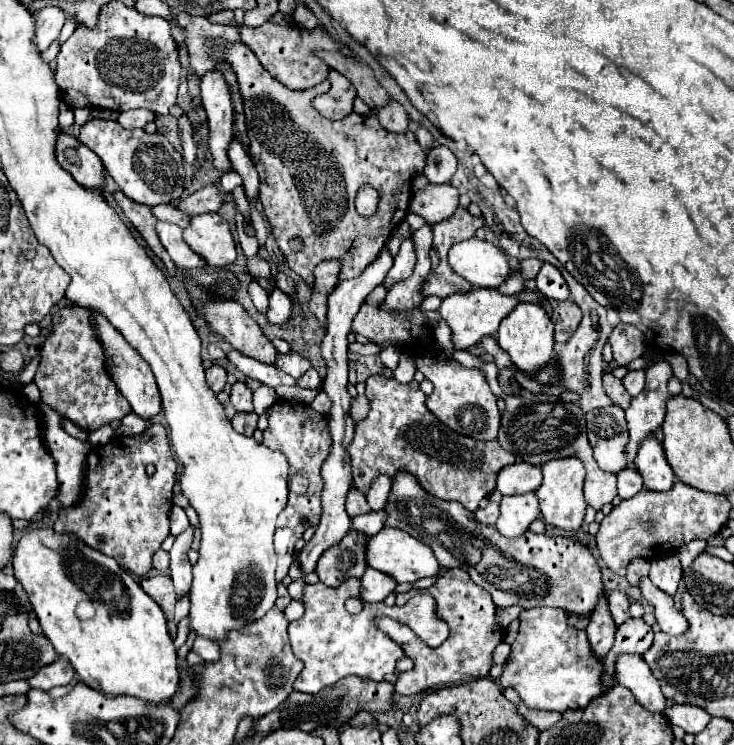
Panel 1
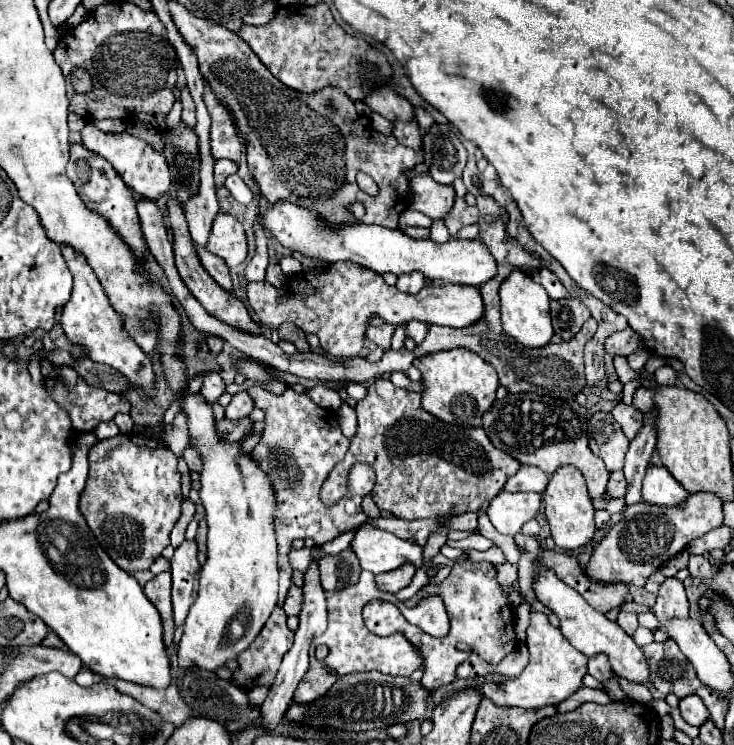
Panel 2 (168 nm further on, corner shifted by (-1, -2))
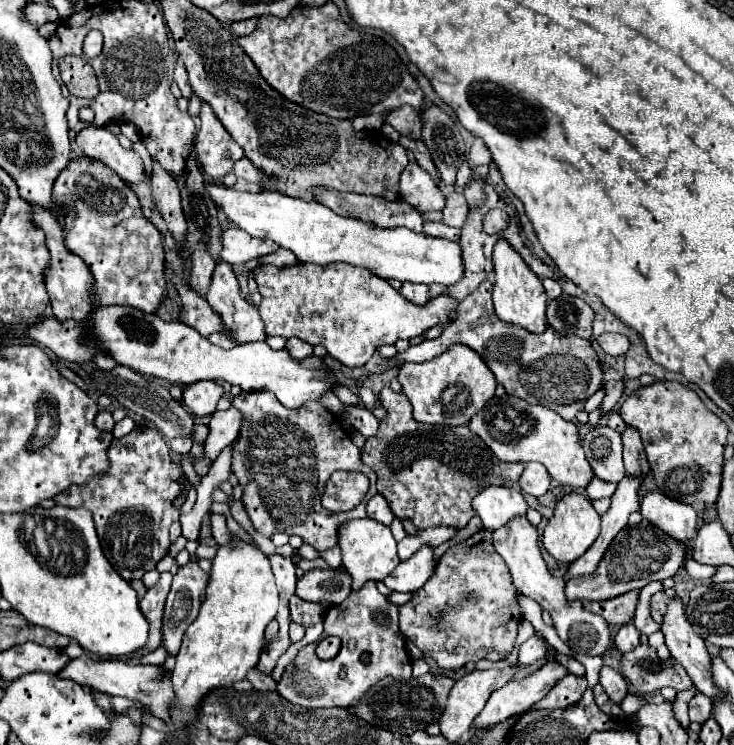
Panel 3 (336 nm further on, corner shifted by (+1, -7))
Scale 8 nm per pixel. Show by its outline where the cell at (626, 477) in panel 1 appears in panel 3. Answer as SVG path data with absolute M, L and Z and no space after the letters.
M595 477L595 479L591 481L591 485L587 485L585 493L587 493L587 497L589 497L591 501L595 501L595 499L603 499L603 497L613 497L615 489L617 489L617 483L607 483L607 481Z

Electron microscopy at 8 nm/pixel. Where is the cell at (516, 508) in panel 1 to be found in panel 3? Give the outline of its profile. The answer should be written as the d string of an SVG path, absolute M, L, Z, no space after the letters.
M517 485L515 487L487 487L473 499L473 505L485 529L493 529L493 531L507 525L507 521L525 515L529 509Z

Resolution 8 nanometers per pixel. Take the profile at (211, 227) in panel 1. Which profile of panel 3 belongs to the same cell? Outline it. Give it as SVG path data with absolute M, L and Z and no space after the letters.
M223 229L221 245L221 257L229 265L243 265L255 257L269 255L277 249L273 241L255 239L249 233L243 233L243 229Z

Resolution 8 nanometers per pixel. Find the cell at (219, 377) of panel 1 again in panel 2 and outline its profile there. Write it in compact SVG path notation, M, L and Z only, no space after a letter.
M209 372L203 376L201 396L207 400L207 404L213 404L223 392L225 392L225 382L217 372Z

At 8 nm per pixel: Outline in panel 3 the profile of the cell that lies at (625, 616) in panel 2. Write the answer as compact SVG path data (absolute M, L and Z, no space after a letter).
M627 623L627 625L623 625L623 627L617 631L617 635L615 635L615 645L617 645L617 649L619 649L621 653L627 653L627 651L631 651L633 647L639 645L639 637L641 637L641 633L637 631L637 627L635 627L633 623Z

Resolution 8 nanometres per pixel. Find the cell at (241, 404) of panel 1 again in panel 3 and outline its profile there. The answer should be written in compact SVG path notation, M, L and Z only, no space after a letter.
M229 407L227 411L215 411L209 421L209 437L205 441L205 455L209 459L215 459L229 443L233 443L239 435L243 417L235 407Z

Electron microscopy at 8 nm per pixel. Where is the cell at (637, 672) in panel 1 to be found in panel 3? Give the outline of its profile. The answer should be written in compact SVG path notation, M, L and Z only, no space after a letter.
M517 517L503 525L501 529L493 531L493 547L503 557L511 571L513 585L519 593L525 597L535 599L545 611L549 611L553 625L557 629L557 635L563 639L563 643L569 645L573 653L581 655L599 655L603 657L611 647L611 629L603 617L597 613L591 613L581 607L581 601L567 601L565 597L565 581L561 577L553 577L547 569L547 563L543 561L539 541L537 541L537 529L527 521L527 517Z

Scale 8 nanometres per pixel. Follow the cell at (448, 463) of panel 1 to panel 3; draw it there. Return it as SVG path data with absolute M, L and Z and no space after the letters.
M385 387L379 393L379 405L387 415L379 419L377 435L365 441L361 457L363 463L377 473L377 493L387 499L393 515L409 519L417 529L437 525L465 527L475 515L471 501L479 491L487 485L511 487L525 469L523 463L499 461L467 425L451 427L417 423L411 415L407 397L395 393L391 387Z

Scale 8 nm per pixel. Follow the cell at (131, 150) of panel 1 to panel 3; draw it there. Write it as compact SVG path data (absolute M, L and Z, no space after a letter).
M89 125L77 133L75 141L87 157L105 163L125 183L137 185L145 181L145 167L139 155L133 149L123 149L109 129Z

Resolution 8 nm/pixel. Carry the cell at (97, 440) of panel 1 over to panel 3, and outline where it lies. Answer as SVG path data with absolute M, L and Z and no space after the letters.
M125 417L123 421L119 421L119 423L113 427L113 437L115 437L115 439L125 437L127 433L131 433L131 431L133 431L133 427L135 427L133 419L131 419L131 417Z

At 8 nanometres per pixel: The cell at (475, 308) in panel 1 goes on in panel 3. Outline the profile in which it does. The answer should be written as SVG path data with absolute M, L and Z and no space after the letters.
M297 263L283 269L275 265L259 265L253 273L263 297L257 309L265 323L265 333L269 337L299 337L311 345L323 345L327 353L345 367L367 363L379 345L393 345L395 339L411 339L423 335L423 331L435 325L449 325L455 321L455 297L441 293L429 299L427 305L415 305L385 279L347 263Z

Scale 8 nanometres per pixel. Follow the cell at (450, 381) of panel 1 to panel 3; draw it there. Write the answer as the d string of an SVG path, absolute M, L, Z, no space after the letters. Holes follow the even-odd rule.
M451 345L443 355L427 361L427 363L405 363L399 369L399 383L403 387L403 395L409 397L413 405L413 417L419 423L443 423L443 425L467 425L479 409L495 395L497 381L489 367L481 361L481 357L465 347ZM449 389L455 389L451 393Z

